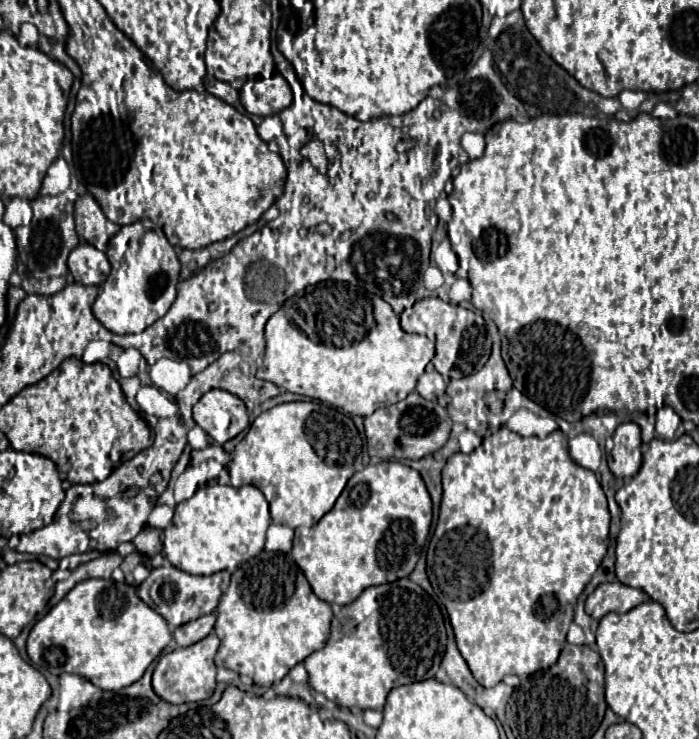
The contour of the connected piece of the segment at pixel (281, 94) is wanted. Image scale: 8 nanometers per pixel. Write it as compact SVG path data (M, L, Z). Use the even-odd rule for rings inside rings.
M280 73L266 79L248 79L240 89L240 101L252 115L276 115L292 103L292 89Z

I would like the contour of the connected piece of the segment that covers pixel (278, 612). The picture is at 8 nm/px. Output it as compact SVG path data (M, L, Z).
M262 551L232 573L230 587L220 597L214 627L220 639L216 665L248 675L256 685L270 687L310 653L324 647L330 619L330 603L314 595L300 567L288 555Z

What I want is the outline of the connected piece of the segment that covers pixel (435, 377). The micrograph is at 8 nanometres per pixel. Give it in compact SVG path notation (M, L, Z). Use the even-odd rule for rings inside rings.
M431 362L426 366L424 375L418 379L416 391L418 391L424 399L428 399L428 401L436 401L440 395L444 395L446 383L444 383L442 375L434 369L434 365Z

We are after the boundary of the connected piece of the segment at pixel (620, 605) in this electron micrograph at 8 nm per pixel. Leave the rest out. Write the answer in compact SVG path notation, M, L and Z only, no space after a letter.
M618 581L614 583L602 583L596 587L596 591L586 599L586 613L594 619L602 619L606 613L626 613L640 603L644 603L648 595L642 589L634 589L628 585L622 585Z

